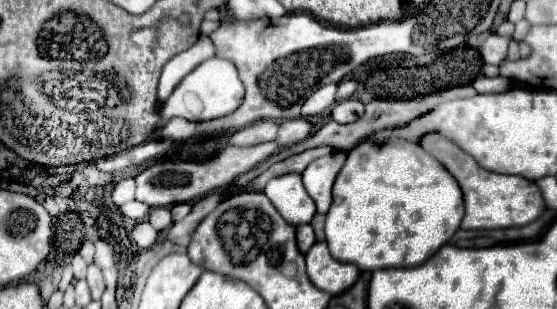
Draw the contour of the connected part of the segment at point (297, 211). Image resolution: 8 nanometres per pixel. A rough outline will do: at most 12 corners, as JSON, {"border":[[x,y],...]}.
{"border":[[299,173],[271,179],[265,195],[295,227],[317,213]]}

